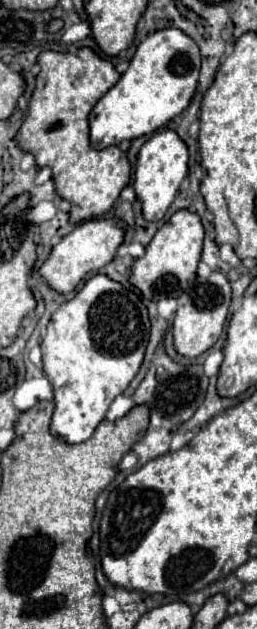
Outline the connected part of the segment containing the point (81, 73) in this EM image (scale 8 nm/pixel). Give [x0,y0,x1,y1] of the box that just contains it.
[16,48,130,224]

